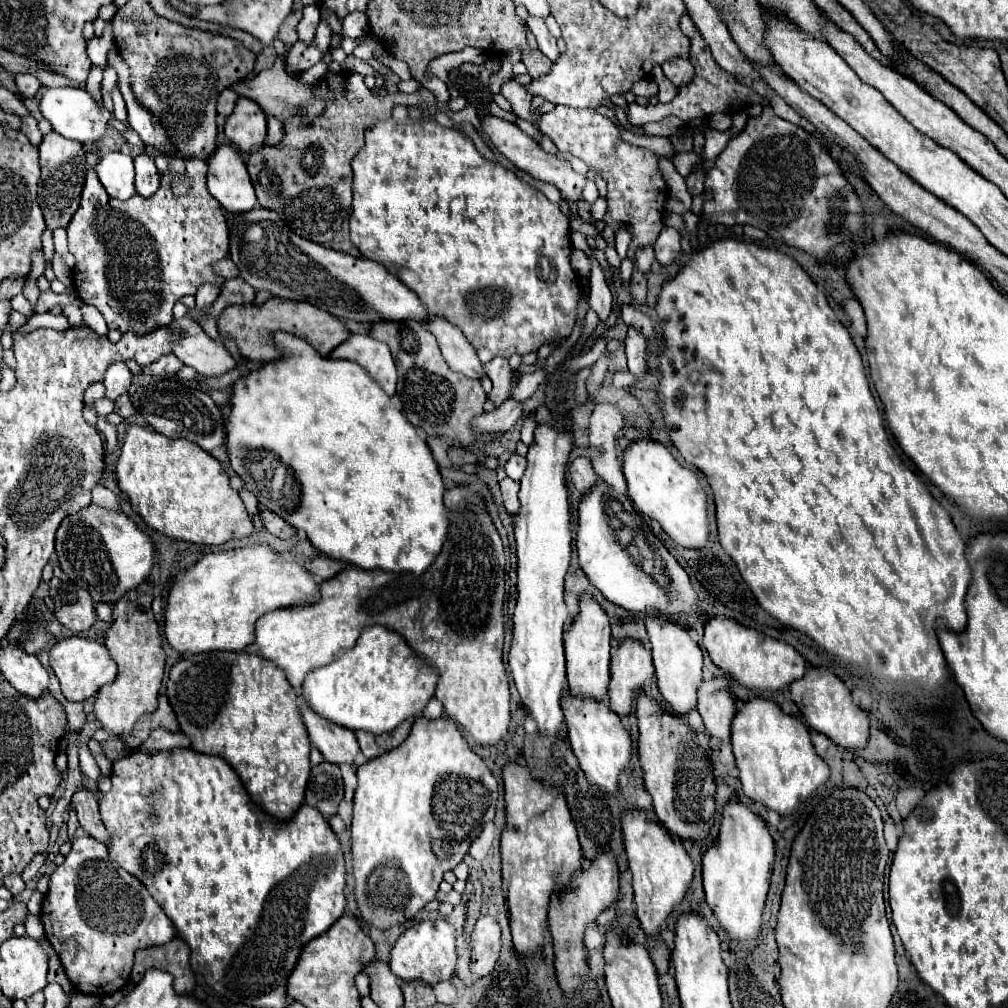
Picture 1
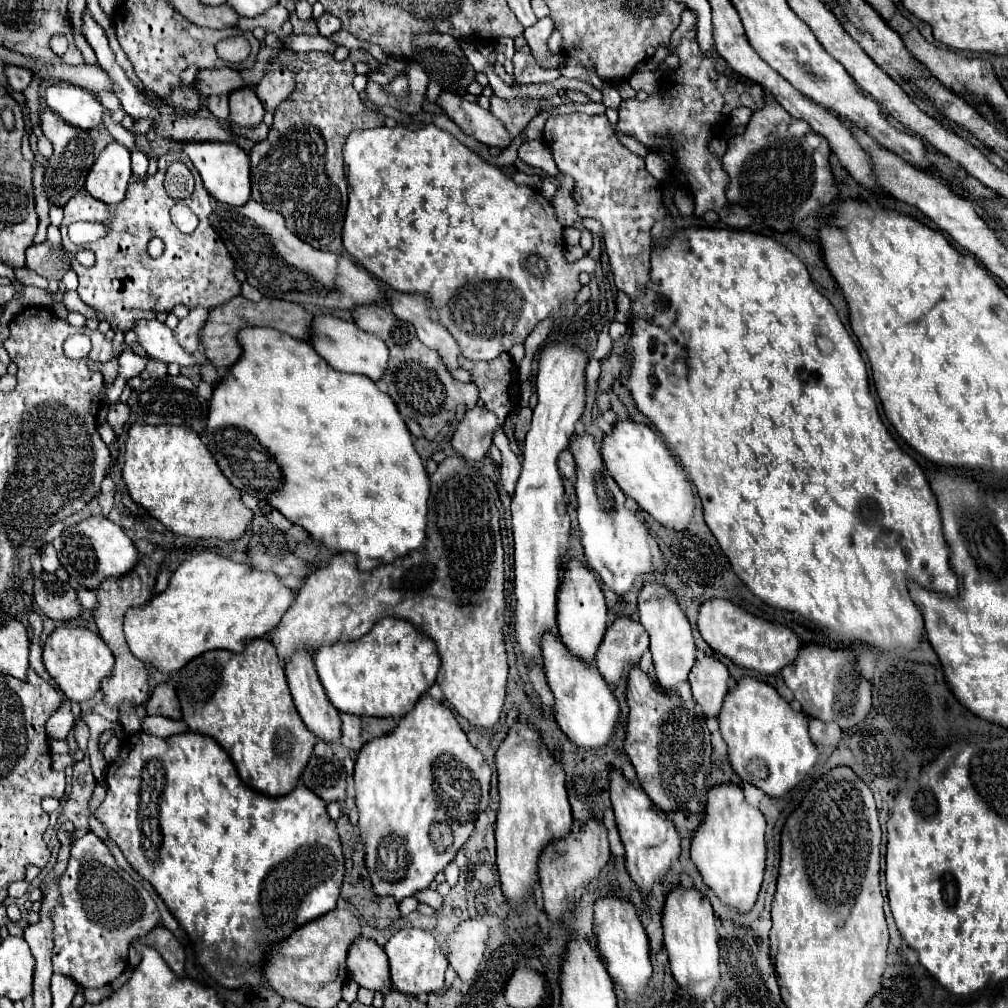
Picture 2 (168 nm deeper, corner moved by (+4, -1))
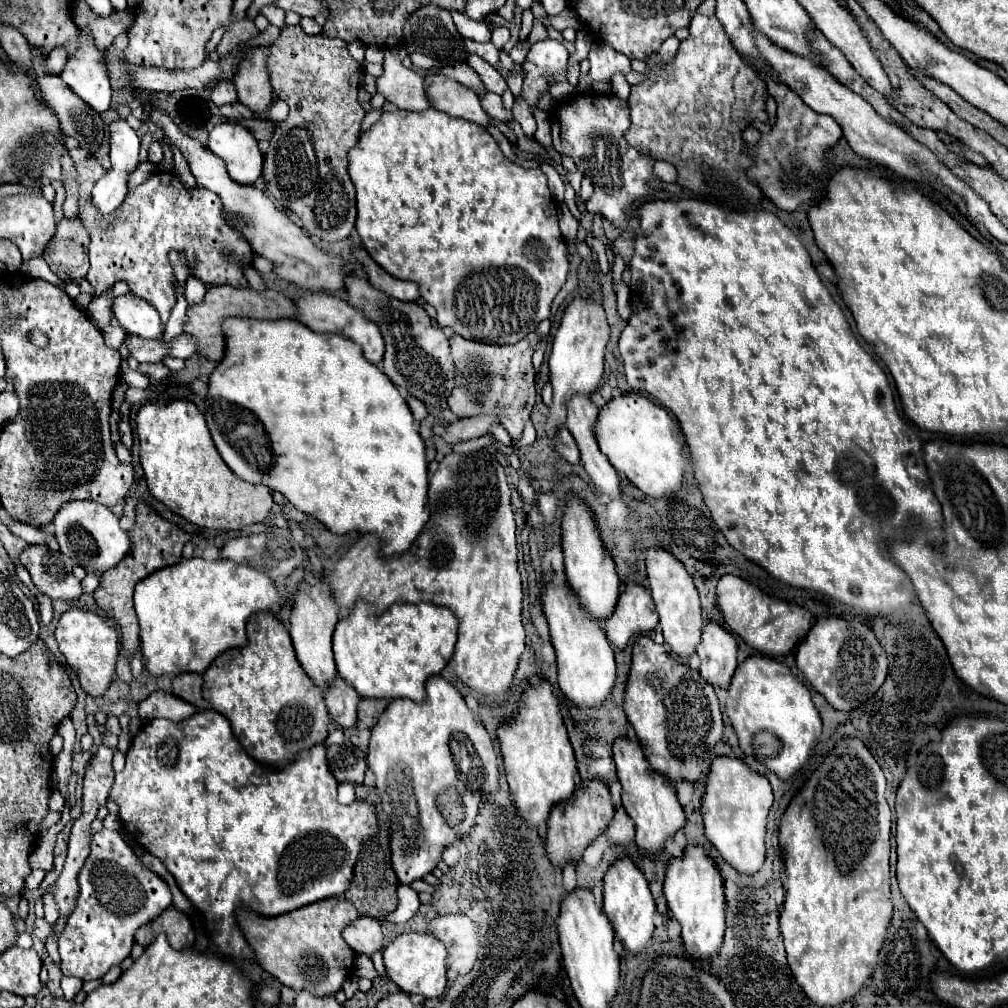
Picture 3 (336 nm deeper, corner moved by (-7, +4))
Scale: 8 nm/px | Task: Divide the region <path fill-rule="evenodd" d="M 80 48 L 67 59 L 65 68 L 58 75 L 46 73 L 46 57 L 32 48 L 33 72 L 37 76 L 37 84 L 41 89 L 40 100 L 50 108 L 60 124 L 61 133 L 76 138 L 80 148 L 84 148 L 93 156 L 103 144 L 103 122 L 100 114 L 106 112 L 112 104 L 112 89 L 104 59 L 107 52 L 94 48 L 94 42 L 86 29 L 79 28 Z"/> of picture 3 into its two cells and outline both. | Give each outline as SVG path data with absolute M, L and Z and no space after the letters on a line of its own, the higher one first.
M79 28L80 48L77 49L67 59L65 68L58 74L61 80L67 84L68 88L74 92L80 100L83 100L87 106L93 108L93 111L99 113L106 112L112 104L112 89L104 59L107 52L100 52L94 48L94 42L86 29Z
M32 48L33 53L33 72L37 76L37 84L41 89L40 100L43 101L43 105L50 108L53 112L54 117L60 124L61 133L66 136L76 138L79 142L80 148L84 148L93 156L101 145L103 144L104 132L103 132L103 122L101 121L99 113L93 111L93 108L87 106L83 100L80 100L78 96L68 88L67 84L61 80L59 75L49 75L46 73L45 63L46 57L37 51L37 49Z

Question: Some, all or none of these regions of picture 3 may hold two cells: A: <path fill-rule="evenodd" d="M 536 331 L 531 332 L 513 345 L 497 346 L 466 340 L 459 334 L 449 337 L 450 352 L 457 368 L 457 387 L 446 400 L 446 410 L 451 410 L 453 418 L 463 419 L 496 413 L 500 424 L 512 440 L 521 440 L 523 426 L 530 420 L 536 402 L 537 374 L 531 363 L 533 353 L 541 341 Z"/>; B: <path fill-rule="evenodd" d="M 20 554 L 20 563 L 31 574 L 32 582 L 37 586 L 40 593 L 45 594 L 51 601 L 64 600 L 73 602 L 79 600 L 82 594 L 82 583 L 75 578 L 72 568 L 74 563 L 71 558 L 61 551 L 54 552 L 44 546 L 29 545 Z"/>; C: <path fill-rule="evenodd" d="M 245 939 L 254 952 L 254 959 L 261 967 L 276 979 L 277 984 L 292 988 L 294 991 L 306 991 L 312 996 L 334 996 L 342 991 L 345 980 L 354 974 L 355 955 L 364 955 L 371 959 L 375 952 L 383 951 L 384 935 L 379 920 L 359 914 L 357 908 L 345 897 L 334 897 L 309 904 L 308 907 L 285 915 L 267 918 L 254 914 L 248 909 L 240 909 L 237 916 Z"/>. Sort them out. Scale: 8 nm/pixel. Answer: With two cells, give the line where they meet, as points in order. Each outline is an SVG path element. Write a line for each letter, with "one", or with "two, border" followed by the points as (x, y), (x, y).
A: one
B: one
C: two, border (360, 916), (341, 933), (344, 941), (356, 954)

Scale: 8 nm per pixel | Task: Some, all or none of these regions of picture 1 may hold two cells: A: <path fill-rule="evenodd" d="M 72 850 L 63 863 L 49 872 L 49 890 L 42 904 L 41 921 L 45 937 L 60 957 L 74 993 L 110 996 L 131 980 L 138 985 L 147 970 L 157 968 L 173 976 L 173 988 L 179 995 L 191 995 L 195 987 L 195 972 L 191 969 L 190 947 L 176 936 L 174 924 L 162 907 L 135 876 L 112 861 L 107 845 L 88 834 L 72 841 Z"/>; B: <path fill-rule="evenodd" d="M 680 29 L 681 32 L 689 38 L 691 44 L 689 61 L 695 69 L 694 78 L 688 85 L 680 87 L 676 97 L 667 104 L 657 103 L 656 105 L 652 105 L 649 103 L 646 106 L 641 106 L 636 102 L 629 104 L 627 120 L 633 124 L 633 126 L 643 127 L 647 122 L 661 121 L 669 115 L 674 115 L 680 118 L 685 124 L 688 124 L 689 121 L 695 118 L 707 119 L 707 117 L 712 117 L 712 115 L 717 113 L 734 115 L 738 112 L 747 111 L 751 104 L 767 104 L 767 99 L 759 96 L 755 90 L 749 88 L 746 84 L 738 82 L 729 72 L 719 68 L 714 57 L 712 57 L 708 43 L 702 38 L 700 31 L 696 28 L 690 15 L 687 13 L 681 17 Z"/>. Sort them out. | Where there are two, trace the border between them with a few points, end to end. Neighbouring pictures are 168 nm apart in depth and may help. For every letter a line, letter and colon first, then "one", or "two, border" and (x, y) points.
A: two, border (175, 935), (166, 943), (140, 948), (134, 954), (134, 961), (129, 975), (130, 979)
B: one

